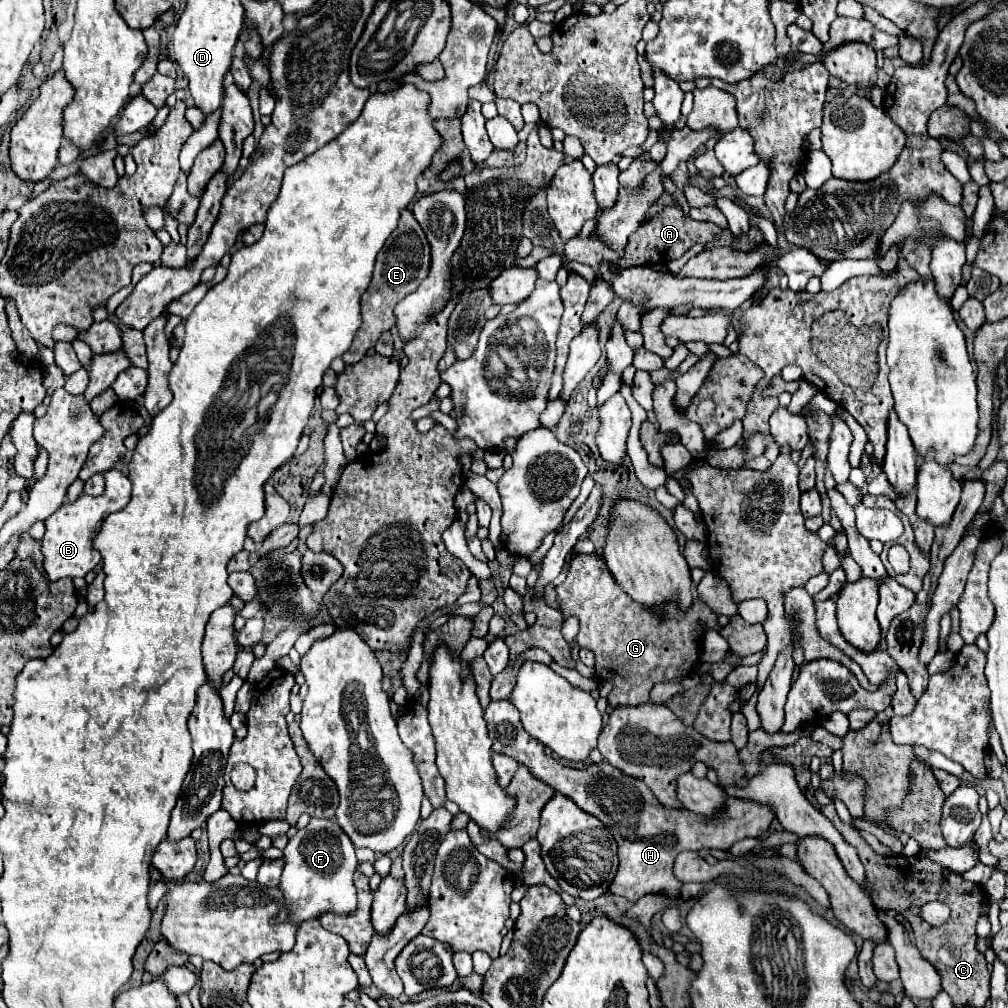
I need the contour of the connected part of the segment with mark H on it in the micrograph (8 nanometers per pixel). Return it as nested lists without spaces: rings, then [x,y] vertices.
[[[509,700],[491,702],[485,710],[485,722],[489,728],[489,736],[493,738],[493,752],[511,756],[513,760],[529,768],[535,778],[545,780],[547,786],[571,798],[579,808],[597,816],[611,830],[619,846],[621,862],[609,890],[615,896],[627,898],[629,902],[637,902],[641,896],[653,892],[665,892],[671,898],[677,898],[681,892],[681,882],[677,882],[673,876],[673,862],[677,854],[701,848],[729,850],[737,840],[763,836],[775,820],[775,812],[771,812],[771,808],[729,794],[723,808],[713,818],[689,812],[685,808],[669,810],[659,804],[659,800],[641,780],[635,780],[633,776],[623,776],[623,772],[619,772],[605,760],[599,764],[591,764],[583,770],[561,766],[553,758],[545,756],[545,746],[539,740],[523,732],[523,726],[519,722],[519,710],[515,710]]]

